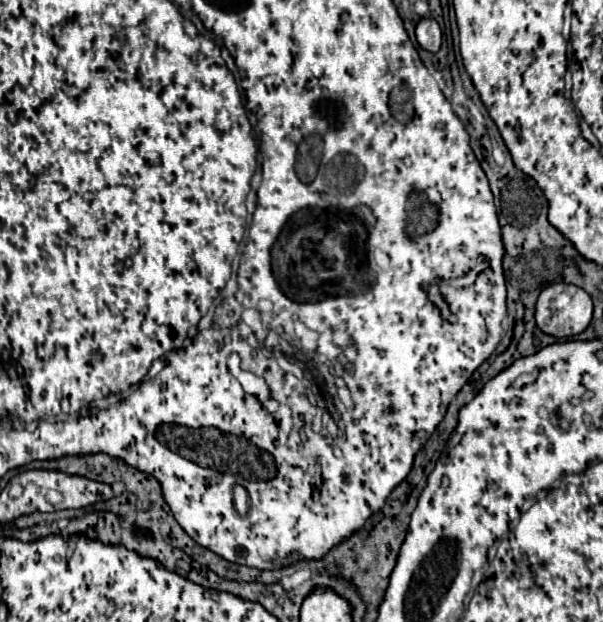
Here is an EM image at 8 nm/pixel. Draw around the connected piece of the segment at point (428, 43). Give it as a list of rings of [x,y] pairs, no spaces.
[[[421,19],[415,27],[415,37],[417,37],[417,43],[425,49],[425,51],[431,51],[431,53],[437,53],[439,47],[441,47],[441,29],[439,29],[439,23],[435,19]]]

